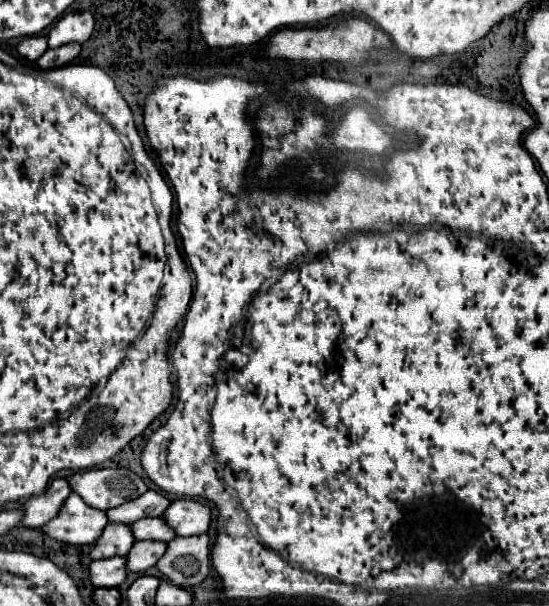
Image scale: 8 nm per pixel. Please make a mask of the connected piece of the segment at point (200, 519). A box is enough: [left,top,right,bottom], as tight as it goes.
[164,499,212,535]

